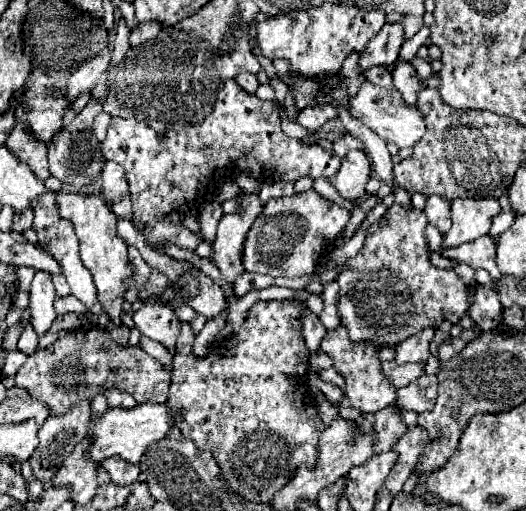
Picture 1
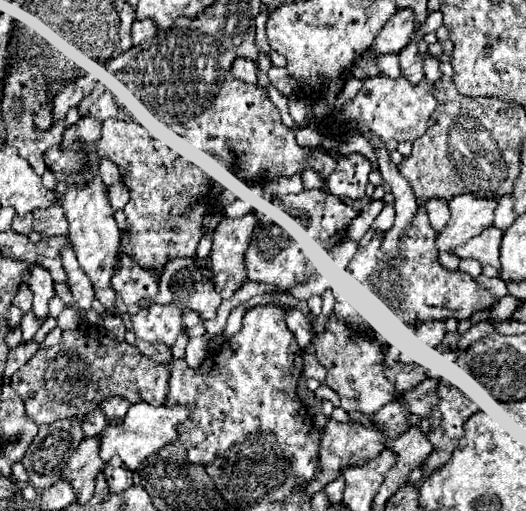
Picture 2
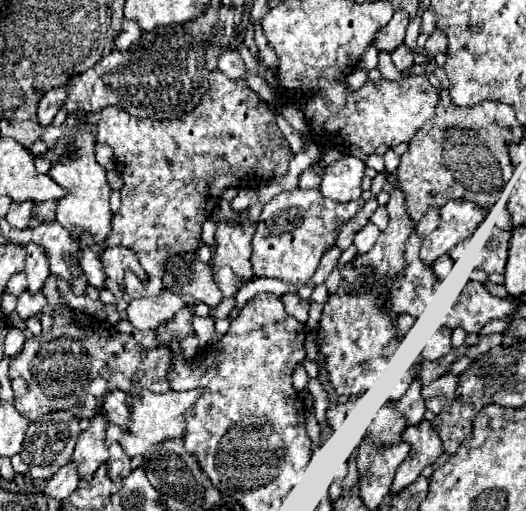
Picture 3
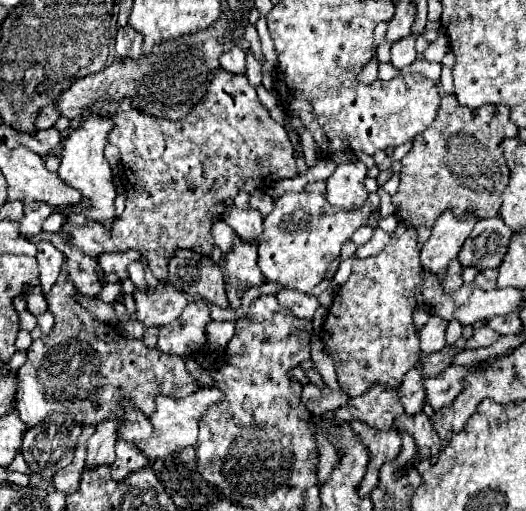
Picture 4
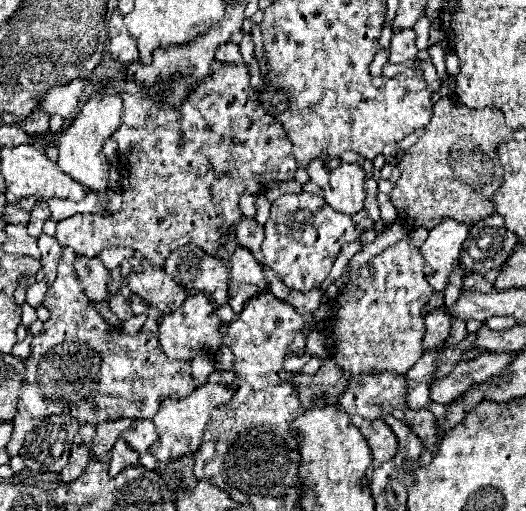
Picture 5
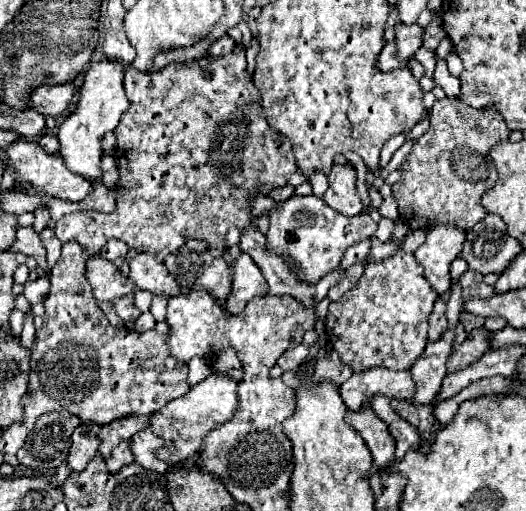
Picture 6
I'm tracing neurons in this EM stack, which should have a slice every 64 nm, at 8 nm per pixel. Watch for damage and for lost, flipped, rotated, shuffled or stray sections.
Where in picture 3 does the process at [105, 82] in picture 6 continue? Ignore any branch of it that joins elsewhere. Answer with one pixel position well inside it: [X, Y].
[86, 210]

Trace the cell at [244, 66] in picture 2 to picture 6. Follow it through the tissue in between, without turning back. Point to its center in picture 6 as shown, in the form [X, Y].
[221, 47]

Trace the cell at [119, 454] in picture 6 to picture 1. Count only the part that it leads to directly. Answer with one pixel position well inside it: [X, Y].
[123, 474]

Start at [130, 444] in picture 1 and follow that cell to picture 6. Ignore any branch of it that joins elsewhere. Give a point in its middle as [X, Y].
[183, 424]

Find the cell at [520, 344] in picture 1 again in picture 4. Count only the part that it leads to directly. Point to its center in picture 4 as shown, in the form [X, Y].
[516, 377]

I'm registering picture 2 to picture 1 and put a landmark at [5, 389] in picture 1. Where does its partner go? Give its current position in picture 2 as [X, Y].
[2, 393]

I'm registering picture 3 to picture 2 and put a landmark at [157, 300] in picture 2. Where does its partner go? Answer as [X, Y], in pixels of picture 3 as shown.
[152, 291]

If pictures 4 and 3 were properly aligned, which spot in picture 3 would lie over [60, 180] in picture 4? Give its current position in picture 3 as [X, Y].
[52, 175]

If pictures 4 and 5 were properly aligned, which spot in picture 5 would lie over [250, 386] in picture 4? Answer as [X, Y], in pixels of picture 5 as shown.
[250, 386]

